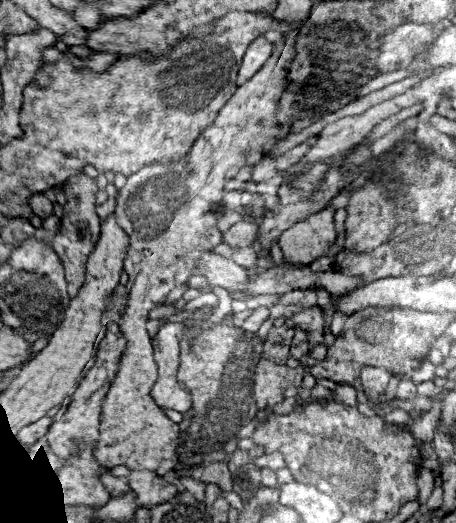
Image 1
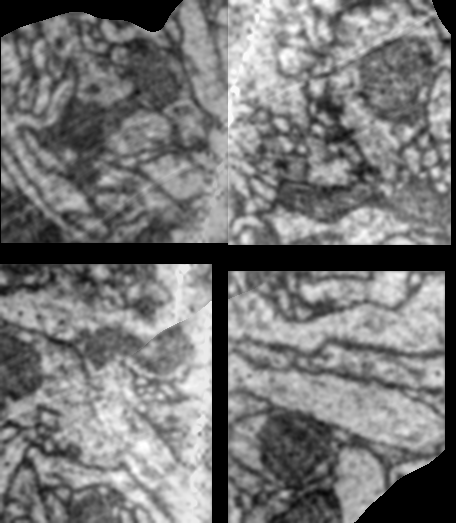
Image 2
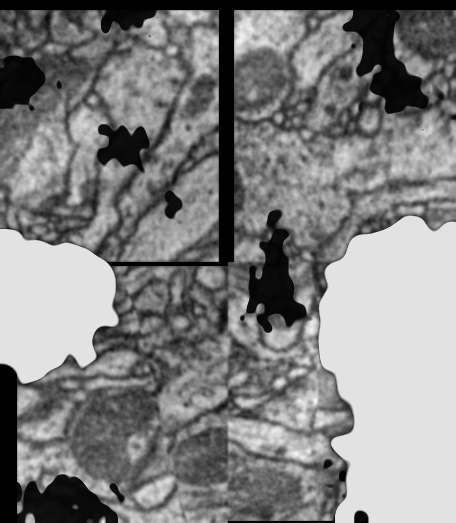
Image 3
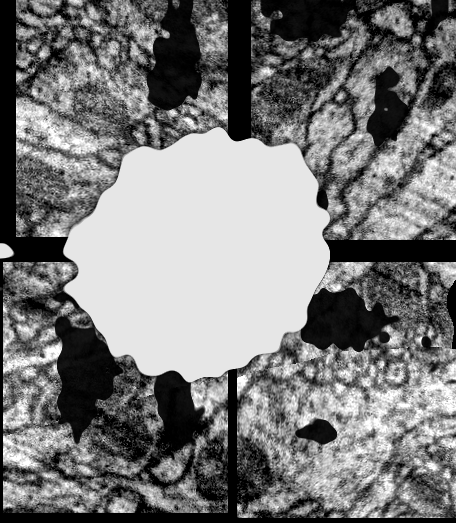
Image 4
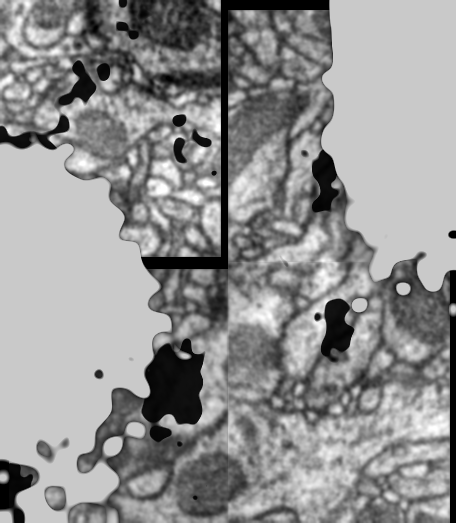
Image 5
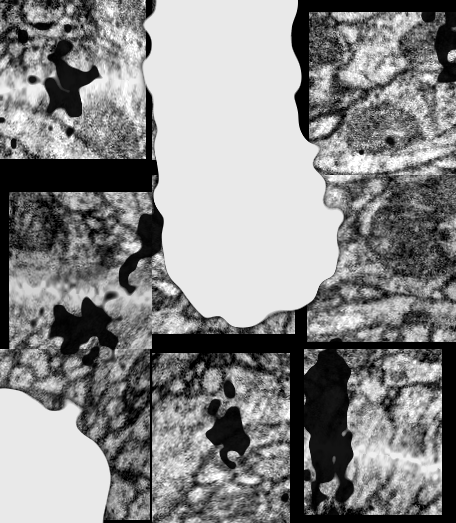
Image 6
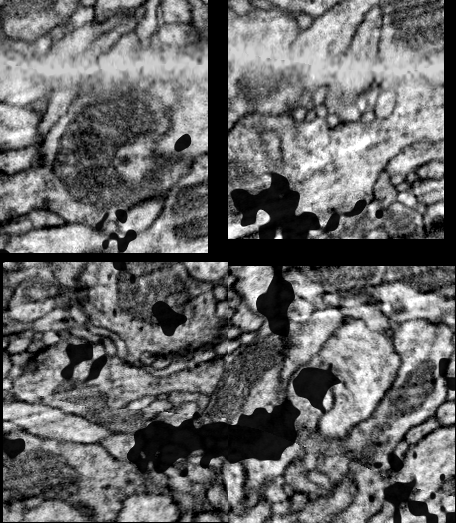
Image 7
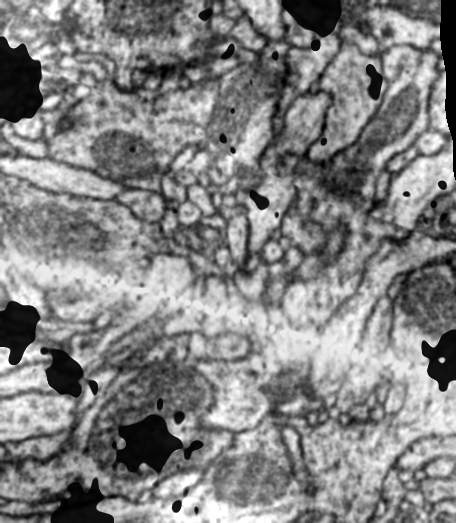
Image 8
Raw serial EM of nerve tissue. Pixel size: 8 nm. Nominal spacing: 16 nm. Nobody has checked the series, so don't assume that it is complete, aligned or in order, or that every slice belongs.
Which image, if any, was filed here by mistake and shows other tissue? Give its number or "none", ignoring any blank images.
none

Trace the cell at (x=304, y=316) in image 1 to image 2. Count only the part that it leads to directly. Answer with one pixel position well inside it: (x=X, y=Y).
(x=247, y=136)

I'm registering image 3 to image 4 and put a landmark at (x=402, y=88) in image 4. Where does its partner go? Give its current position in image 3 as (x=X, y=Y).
(x=159, y=98)

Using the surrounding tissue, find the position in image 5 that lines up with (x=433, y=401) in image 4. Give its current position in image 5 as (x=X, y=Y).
(x=400, y=427)

